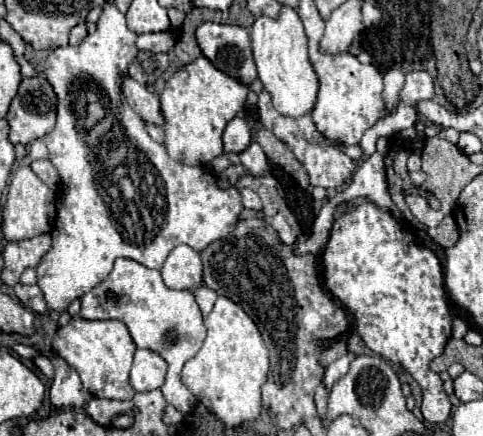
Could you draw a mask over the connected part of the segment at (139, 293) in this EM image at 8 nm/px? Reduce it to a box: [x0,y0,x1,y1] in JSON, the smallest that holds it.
[79,258,205,412]

